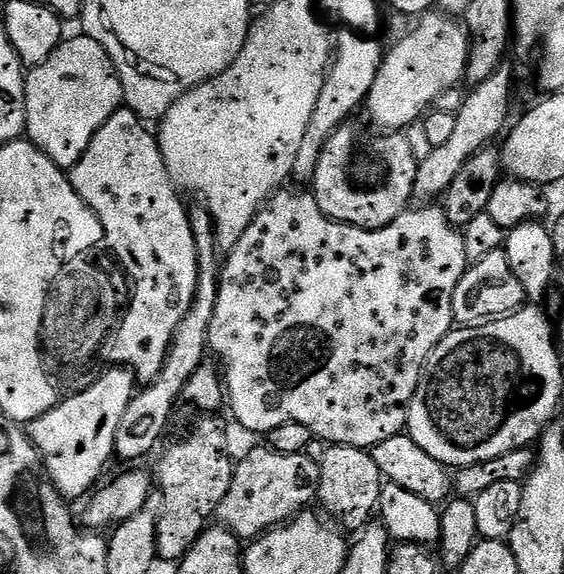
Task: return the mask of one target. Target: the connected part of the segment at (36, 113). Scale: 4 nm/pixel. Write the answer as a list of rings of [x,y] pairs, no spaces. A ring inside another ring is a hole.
[[[66,37],[25,79],[25,133],[56,166],[68,172],[87,152],[87,144],[123,106],[121,78],[107,52],[94,38]]]

